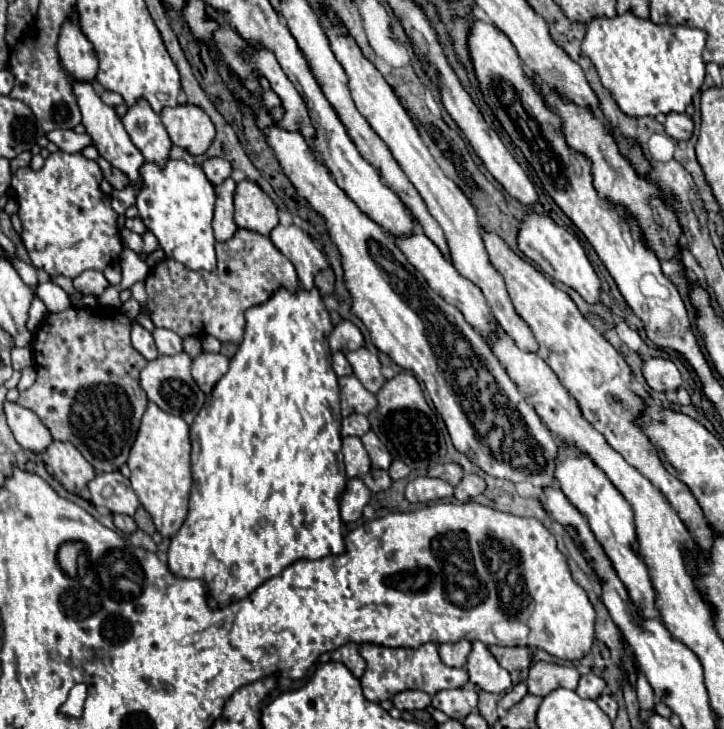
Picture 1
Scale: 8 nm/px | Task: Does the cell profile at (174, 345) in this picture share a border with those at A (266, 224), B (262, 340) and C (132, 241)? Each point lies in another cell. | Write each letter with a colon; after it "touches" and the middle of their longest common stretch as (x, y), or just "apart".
A: apart
B: apart
C: apart

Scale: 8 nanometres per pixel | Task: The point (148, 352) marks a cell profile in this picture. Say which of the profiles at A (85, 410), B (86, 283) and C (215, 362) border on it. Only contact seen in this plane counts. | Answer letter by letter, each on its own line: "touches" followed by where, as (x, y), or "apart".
A: touches (133, 345)
B: apart
C: apart

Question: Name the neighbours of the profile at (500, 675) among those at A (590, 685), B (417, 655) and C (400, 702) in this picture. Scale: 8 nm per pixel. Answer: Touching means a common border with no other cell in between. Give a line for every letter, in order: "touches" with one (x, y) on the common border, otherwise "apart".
A: apart
B: touches (467, 673)
C: apart

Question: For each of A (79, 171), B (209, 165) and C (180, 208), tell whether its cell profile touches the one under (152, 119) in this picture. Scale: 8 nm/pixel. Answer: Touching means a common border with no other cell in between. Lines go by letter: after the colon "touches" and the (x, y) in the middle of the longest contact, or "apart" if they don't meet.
A: apart
B: apart
C: touches (156, 164)

